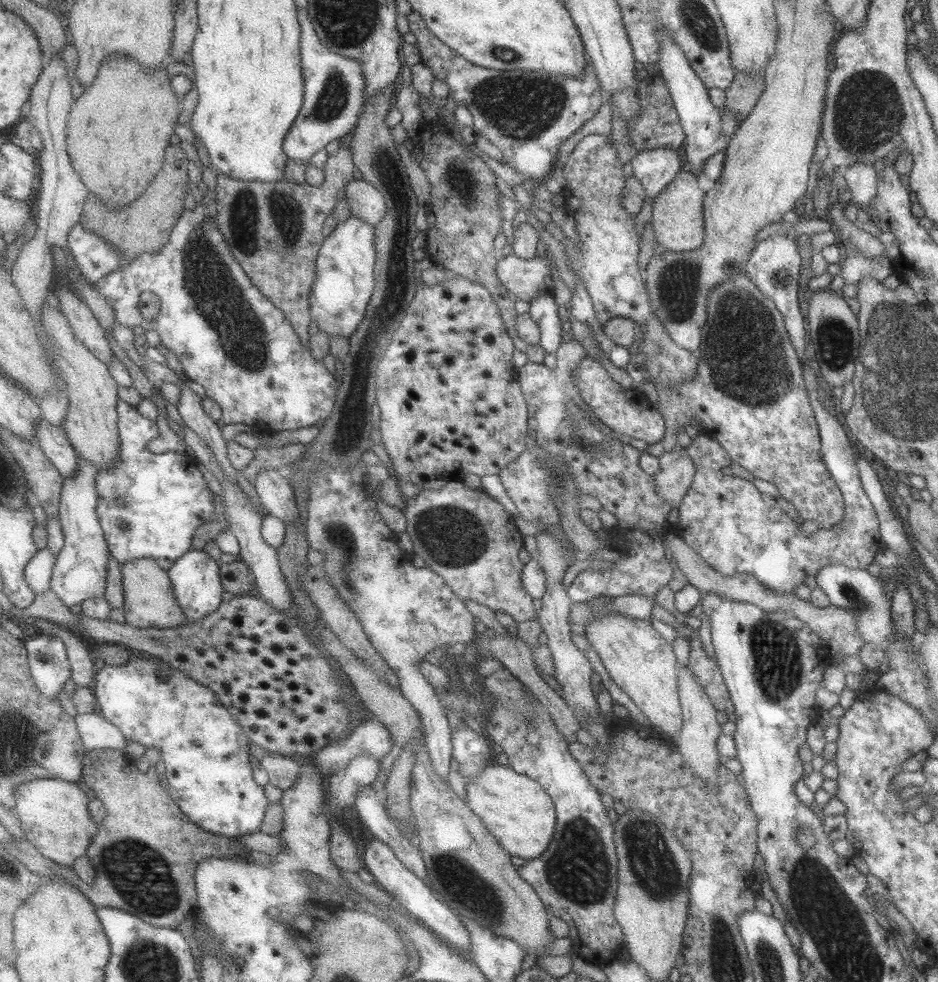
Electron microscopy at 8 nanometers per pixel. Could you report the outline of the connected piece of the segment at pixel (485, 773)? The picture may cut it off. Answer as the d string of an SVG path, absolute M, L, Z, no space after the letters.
M499 763L486 764L484 767L473 780L465 783L466 805L482 820L487 830L510 856L519 856L524 860L538 857L547 848L555 828L555 811L550 796L535 780L517 774L510 767Z

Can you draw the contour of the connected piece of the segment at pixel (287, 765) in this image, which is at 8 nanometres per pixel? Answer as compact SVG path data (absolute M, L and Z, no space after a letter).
M271 753L265 754L260 760L260 768L267 773L269 784L281 791L287 791L297 781L300 764L297 762L297 758Z

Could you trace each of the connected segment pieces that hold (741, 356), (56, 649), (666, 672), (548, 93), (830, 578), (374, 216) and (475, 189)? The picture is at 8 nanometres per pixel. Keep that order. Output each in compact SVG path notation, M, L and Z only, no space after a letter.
M742 272L736 274L733 278L716 284L711 290L709 290L709 297L707 297L707 318L704 327L700 332L700 345L699 345L699 356L696 371L690 378L690 381L683 383L677 388L676 398L677 399L666 399L664 386L657 381L651 382L650 386L654 386L656 390L656 406L654 406L664 420L664 436L659 443L648 445L648 447L641 452L647 453L654 457L661 456L665 451L679 448L677 440L675 440L675 434L677 434L677 428L690 424L692 420L700 426L700 433L706 434L707 437L717 441L721 448L725 450L726 455L739 464L752 474L754 478L760 478L761 480L767 480L776 486L781 497L787 502L790 502L794 509L797 511L799 518L804 520L813 520L817 522L818 529L830 529L833 525L836 525L842 517L843 501L842 494L840 493L839 487L835 484L835 481L831 478L831 475L827 472L825 465L823 464L821 453L820 453L820 437L818 435L818 426L814 419L811 405L809 404L807 393L804 387L802 379L802 365L807 365L807 355L802 358L797 358L795 349L790 343L790 338L786 333L784 322L780 313L775 309L774 303L765 297L759 289L748 279L748 277Z
M38 635L24 640L29 666L37 686L49 698L58 698L65 682L73 676L68 649L61 638Z
M616 612L601 613L584 626L584 634L609 679L627 694L651 726L659 726L658 733L666 739L677 736L682 715L677 692L678 664L671 644L661 638L648 619L639 620Z
M410 11L406 15L408 28L416 38L416 47L420 54L420 62L432 70L437 80L442 80L448 86L448 96L456 106L464 106L472 116L473 131L483 136L491 145L501 150L502 164L507 166L523 178L533 181L547 180L547 174L557 161L557 150L565 141L573 141L579 134L579 126L589 120L601 104L605 102L605 95L590 59L586 60L583 72L578 77L563 75L549 75L541 71L522 70L493 70L482 66L475 66L465 60L463 56L455 54L446 44L443 44L421 20L418 12Z
M837 563L822 566L814 577L816 586L827 596L831 605L856 616L858 633L864 644L871 644L873 648L877 646L883 654L887 654L889 644L895 640L892 634L894 630L890 621L890 601L887 601L887 592L878 577L867 573L866 568L851 568Z
M351 179L344 191L350 214L367 225L375 226L385 214L385 201L381 193L365 180Z
M435 134L433 138L427 138L427 142L423 142L423 158L418 166L423 170L431 190L430 203L426 206L428 226L423 249L438 268L484 286L499 309L499 316L503 319L514 348L524 352L529 361L542 364L546 352L540 344L529 344L516 333L514 322L517 314L514 303L496 275L498 254L492 245L495 234L502 231L496 175L479 158L473 145L468 143L465 147L464 144L464 141L459 143L447 134Z

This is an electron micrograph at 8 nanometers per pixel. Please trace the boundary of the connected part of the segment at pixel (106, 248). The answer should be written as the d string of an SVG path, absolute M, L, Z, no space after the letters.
M77 224L69 235L69 249L79 264L79 269L85 279L91 284L116 271L123 264L120 252L107 244L105 239L89 232L83 225Z

